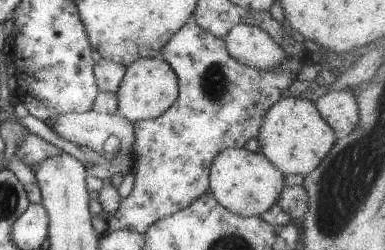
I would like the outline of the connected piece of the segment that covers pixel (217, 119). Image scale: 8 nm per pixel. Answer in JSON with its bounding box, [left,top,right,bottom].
[107,22,315,234]

